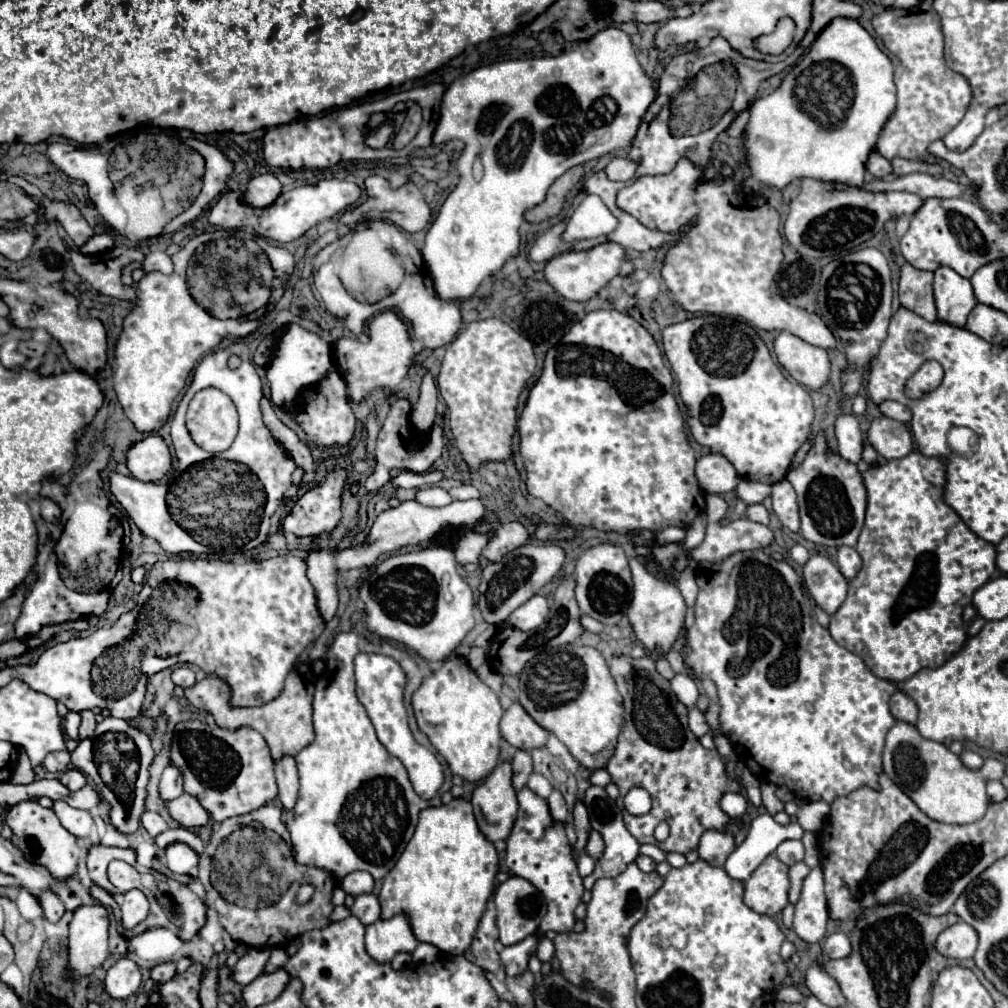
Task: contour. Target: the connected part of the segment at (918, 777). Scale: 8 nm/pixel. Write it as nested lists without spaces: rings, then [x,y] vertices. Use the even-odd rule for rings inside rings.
[[[896,723],[886,735],[884,773],[934,821],[940,823],[976,823],[984,817],[990,799],[986,795],[986,779],[1002,779],[1004,763],[990,757],[980,771],[970,771],[962,765],[960,757],[946,749],[942,743],[920,737],[918,729],[908,723]]]

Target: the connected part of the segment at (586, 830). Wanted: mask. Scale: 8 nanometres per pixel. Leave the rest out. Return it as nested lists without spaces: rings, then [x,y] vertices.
[[[576,803],[574,807],[574,825],[576,825],[576,833],[578,833],[578,839],[576,843],[572,845],[574,849],[574,855],[578,855],[580,851],[584,851],[584,843],[588,841],[588,835],[590,835],[590,823],[588,823],[588,811],[584,807],[584,803]]]

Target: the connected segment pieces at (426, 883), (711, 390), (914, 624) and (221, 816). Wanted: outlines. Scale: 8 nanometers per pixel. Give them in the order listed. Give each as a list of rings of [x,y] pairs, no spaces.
[[[452,799],[452,803],[448,805],[428,807],[420,813],[416,831],[410,843],[406,845],[402,857],[382,881],[382,891],[378,895],[382,909],[380,919],[390,919],[402,913],[406,915],[414,931],[414,937],[420,943],[430,943],[448,955],[462,955],[470,947],[478,921],[486,911],[490,895],[494,893],[496,873],[498,873],[498,853],[494,845],[480,833],[472,813],[472,805],[468,801]]]
[[[700,315],[668,325],[662,331],[662,347],[674,375],[678,377],[680,399],[688,409],[688,427],[694,441],[708,447],[712,453],[724,455],[742,479],[768,485],[782,481],[796,451],[814,435],[814,405],[808,391],[798,385],[798,381],[792,379],[784,367],[785,377],[782,375],[758,333],[744,321],[718,315]]]
[[[912,451],[904,459],[888,461],[884,465],[872,465],[872,469],[868,469],[868,471],[862,473],[862,481],[864,481],[864,487],[866,487],[866,493],[868,493],[868,507],[866,507],[866,523],[864,523],[864,529],[862,529],[862,533],[858,537],[856,551],[860,553],[860,557],[864,561],[864,567],[856,575],[856,579],[850,581],[850,585],[848,585],[848,597],[842,603],[842,607],[832,615],[828,631],[830,631],[830,635],[832,635],[832,639],[836,643],[840,643],[848,651],[860,655],[864,659],[864,663],[868,665],[868,669],[876,677],[886,679],[886,681],[906,681],[914,673],[918,673],[920,669],[924,669],[924,667],[940,667],[954,653],[958,653],[962,649],[962,645],[966,643],[966,629],[964,629],[964,621],[962,621],[962,611],[972,601],[974,591],[980,589],[992,577],[992,573],[996,571],[996,563],[994,563],[994,559],[996,559],[996,547],[992,543],[980,539],[978,535],[974,535],[966,527],[966,523],[958,517],[958,513],[950,505],[944,503],[944,499],[942,499],[944,481],[946,481],[944,475],[946,475],[946,467],[944,467],[944,463],[940,459],[926,457],[926,455],[918,453],[918,451]]]
[[[182,721],[174,727],[174,737],[170,745],[170,765],[178,767],[184,777],[184,791],[200,801],[200,805],[210,813],[216,823],[222,823],[228,817],[246,815],[266,803],[270,803],[278,795],[276,779],[274,779],[274,761],[270,757],[268,745],[260,733],[254,729],[242,727],[236,731],[208,727],[204,721]]]

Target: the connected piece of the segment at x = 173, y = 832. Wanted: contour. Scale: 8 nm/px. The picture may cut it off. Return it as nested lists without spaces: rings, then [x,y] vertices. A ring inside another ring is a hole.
[[[184,827],[168,829],[168,831],[164,831],[162,835],[156,837],[156,845],[162,847],[162,849],[166,849],[166,847],[172,845],[172,843],[186,843],[186,845],[190,845],[198,855],[204,853],[204,843],[200,841],[200,837],[198,837],[194,831],[184,829]]]

